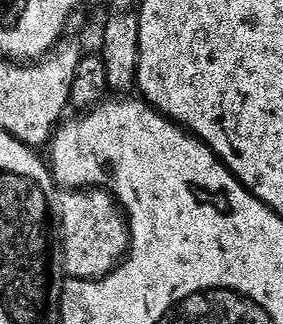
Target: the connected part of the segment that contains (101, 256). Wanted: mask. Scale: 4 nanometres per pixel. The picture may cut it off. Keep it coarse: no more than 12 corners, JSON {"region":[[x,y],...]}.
{"region":[[103,188],[59,198],[62,262],[74,281],[105,278],[132,236]]}

